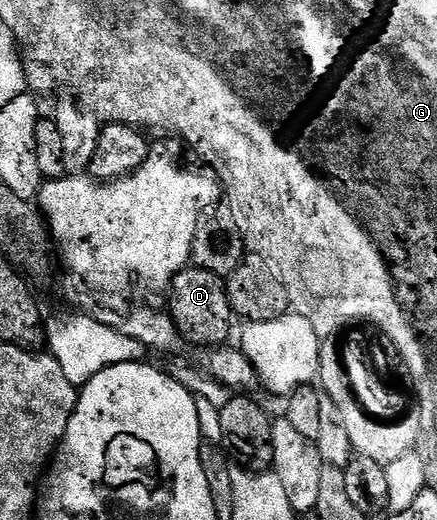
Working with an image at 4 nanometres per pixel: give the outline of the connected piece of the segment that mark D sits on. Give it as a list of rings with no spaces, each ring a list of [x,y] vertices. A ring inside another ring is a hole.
[[[189,265],[172,279],[171,295],[170,314],[185,344],[193,343],[196,347],[204,347],[203,349],[215,349],[231,340],[228,338],[232,335],[234,316],[227,284],[223,278],[208,270]]]

